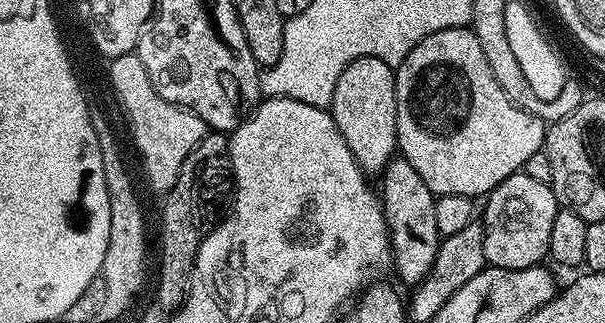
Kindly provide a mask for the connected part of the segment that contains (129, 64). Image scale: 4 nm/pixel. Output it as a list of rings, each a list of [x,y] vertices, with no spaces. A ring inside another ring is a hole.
[[[136,53],[108,60],[107,66],[107,83],[115,87],[121,101],[128,107],[137,140],[141,144],[141,150],[145,151],[145,163],[148,164],[149,176],[152,176],[148,190],[167,193],[175,185],[183,169],[183,161],[187,161],[195,145],[199,145],[199,141],[207,134],[206,125],[193,111],[176,107],[174,103],[155,93],[155,85],[151,85],[151,77],[147,77],[147,69]]]

